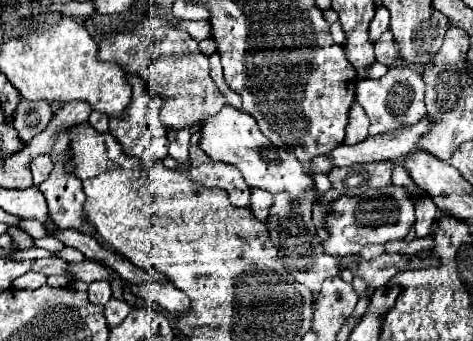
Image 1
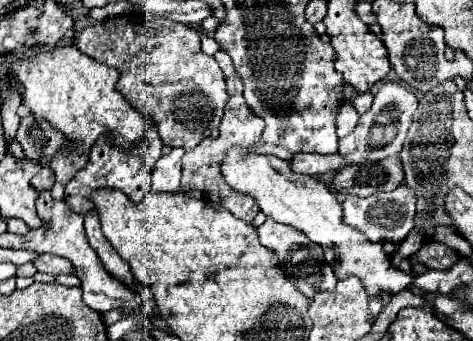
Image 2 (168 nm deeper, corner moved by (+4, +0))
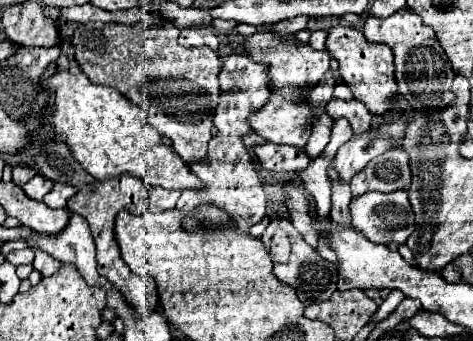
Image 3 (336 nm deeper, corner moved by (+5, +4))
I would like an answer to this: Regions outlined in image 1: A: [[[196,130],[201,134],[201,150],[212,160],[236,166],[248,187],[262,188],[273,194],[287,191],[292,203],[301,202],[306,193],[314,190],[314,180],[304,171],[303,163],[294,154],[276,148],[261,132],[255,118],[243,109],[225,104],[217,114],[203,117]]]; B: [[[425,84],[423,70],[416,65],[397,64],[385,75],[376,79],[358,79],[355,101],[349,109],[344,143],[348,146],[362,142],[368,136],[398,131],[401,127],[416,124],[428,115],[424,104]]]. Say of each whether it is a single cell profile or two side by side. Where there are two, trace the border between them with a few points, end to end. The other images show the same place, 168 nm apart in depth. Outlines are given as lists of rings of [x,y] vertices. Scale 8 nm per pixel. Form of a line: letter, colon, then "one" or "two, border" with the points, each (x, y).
A: one
B: two, border (355, 100), (369, 121), (368, 135)

